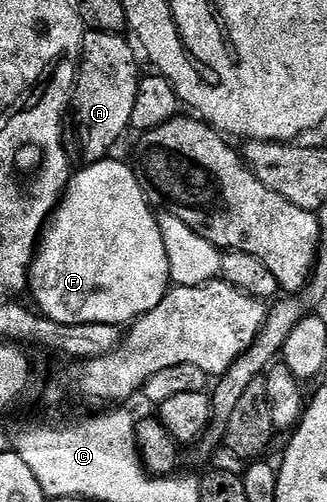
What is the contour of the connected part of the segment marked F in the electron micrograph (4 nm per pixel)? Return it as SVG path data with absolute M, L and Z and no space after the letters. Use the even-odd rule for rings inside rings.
M107 159L97 161L94 165L79 168L71 176L70 184L66 186L66 192L62 195L57 209L50 215L46 228L43 229L38 247L34 255L34 262L30 265L30 280L28 282L29 292L34 292L33 304L37 312L42 316L52 319L56 323L65 325L83 325L84 323L108 323L119 327L129 326L131 323L144 316L148 311L165 299L168 290L171 288L170 272L168 271L168 251L164 251L164 235L160 235L158 217L149 201L146 200L142 185L138 181L138 174L134 172L129 164L122 161Z

